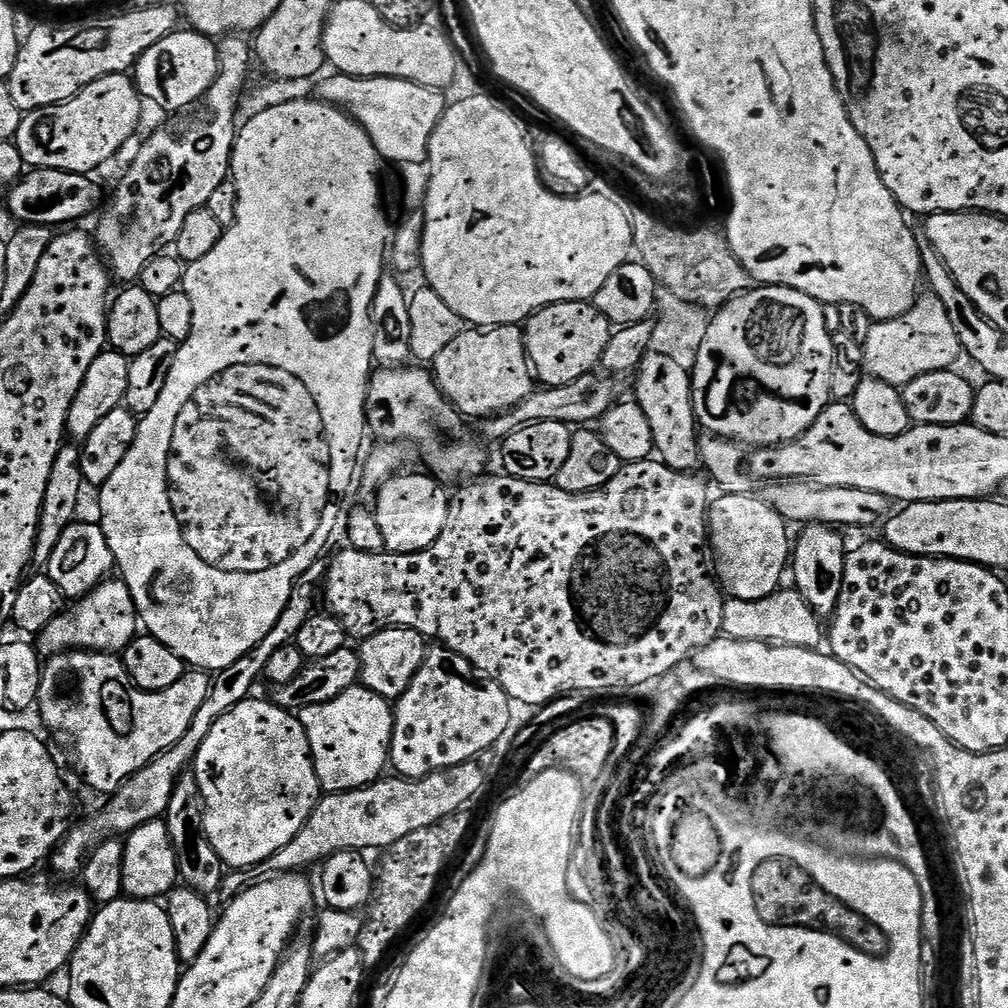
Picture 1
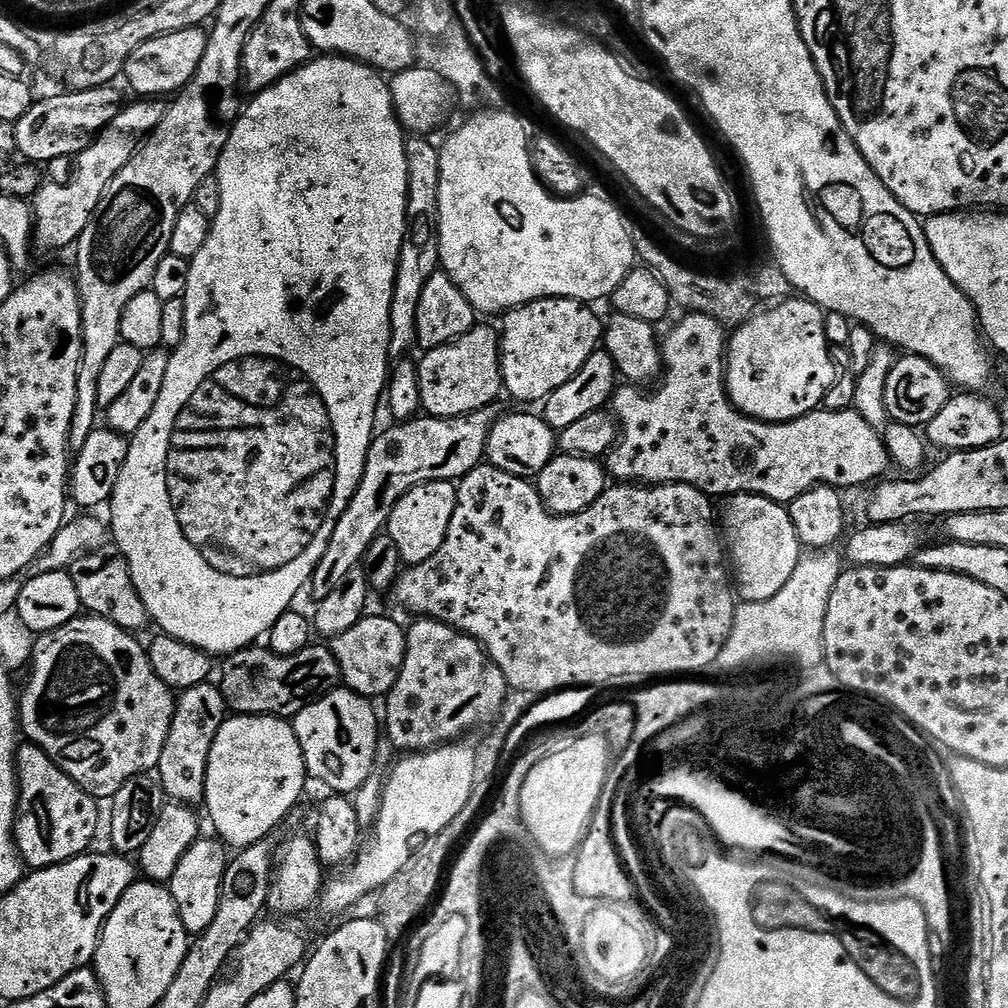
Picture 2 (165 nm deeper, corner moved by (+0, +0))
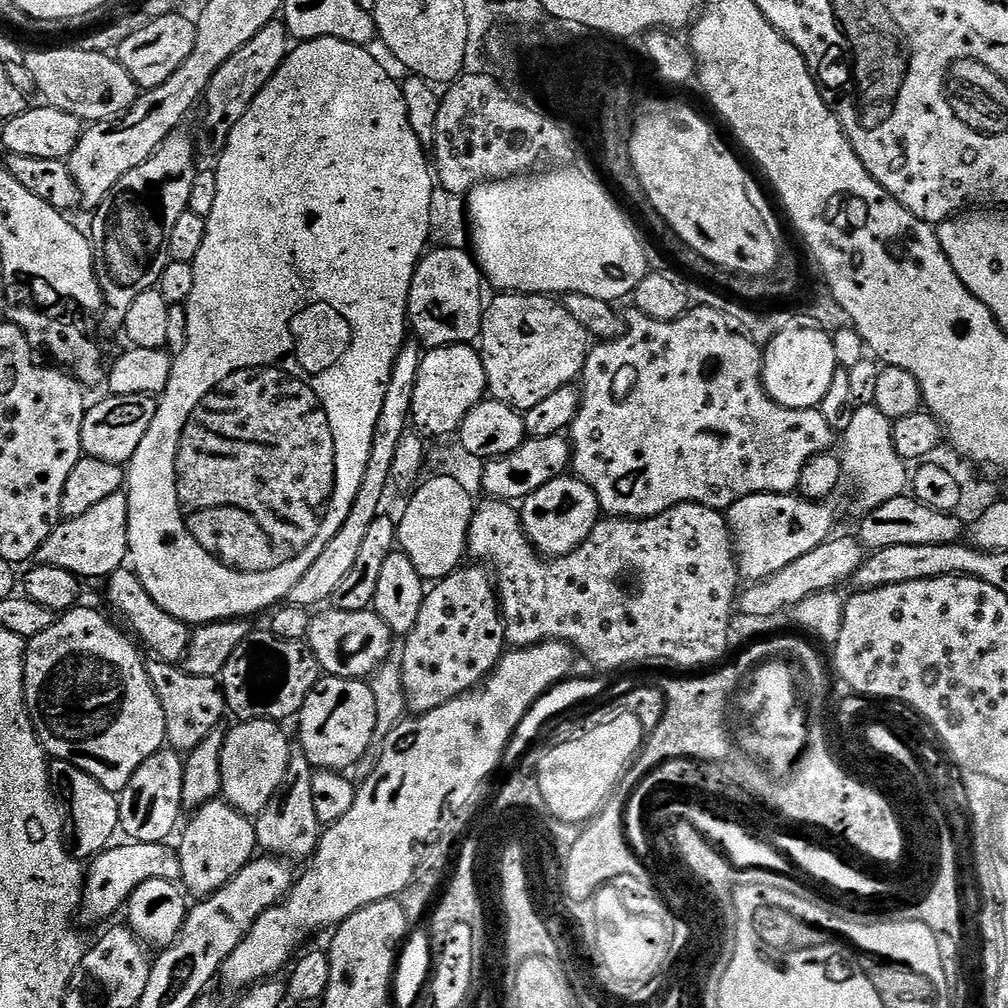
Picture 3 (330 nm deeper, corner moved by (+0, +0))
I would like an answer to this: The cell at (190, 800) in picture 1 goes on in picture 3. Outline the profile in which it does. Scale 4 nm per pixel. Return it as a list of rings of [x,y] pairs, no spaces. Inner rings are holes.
[[[155,658],[147,661],[150,682],[158,702],[162,702],[162,714],[166,714],[166,744],[173,752],[187,754],[210,734],[210,730],[221,727],[220,719],[226,716],[224,689],[217,678],[198,678],[198,674],[185,672],[183,667],[167,664]]]

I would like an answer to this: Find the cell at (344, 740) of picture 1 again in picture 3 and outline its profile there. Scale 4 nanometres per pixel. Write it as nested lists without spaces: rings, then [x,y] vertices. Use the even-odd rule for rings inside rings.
[[[325,675],[310,690],[298,713],[299,747],[307,754],[316,770],[351,770],[366,754],[366,746],[374,740],[374,722],[378,709],[374,706],[374,690],[367,679],[351,680]]]

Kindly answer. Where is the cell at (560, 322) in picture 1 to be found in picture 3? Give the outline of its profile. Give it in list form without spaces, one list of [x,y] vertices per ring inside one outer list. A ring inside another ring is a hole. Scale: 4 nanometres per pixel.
[[[496,294],[493,300],[491,297],[490,303],[484,309],[484,320],[480,323],[478,351],[482,358],[482,366],[486,370],[486,382],[488,383],[488,392],[490,393],[491,399],[502,402],[503,404],[508,404],[511,408],[515,408],[521,413],[526,413],[534,406],[538,406],[538,402],[542,402],[542,398],[550,398],[550,394],[554,394],[554,390],[558,390],[562,386],[573,383],[573,381],[583,373],[584,363],[590,351],[590,337],[585,328],[578,322],[578,318],[574,318],[574,314],[570,314],[570,310],[566,310],[563,303],[561,303],[559,299],[553,298],[551,295]]]

